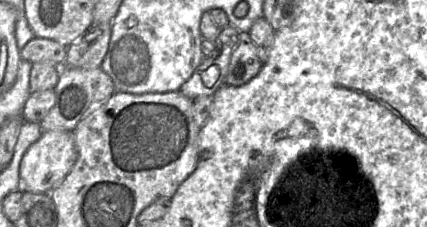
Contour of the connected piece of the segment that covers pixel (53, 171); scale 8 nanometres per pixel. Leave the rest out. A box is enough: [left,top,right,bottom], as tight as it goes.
[20,130,77,193]

